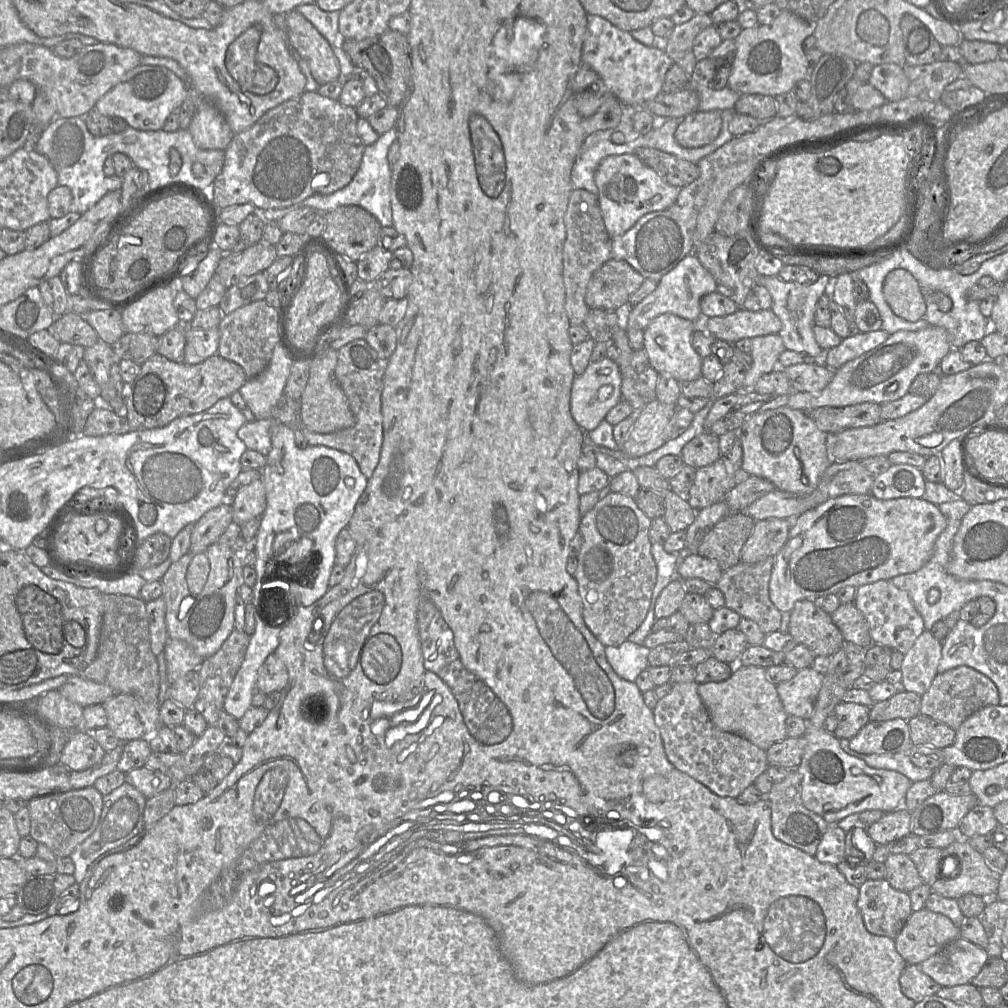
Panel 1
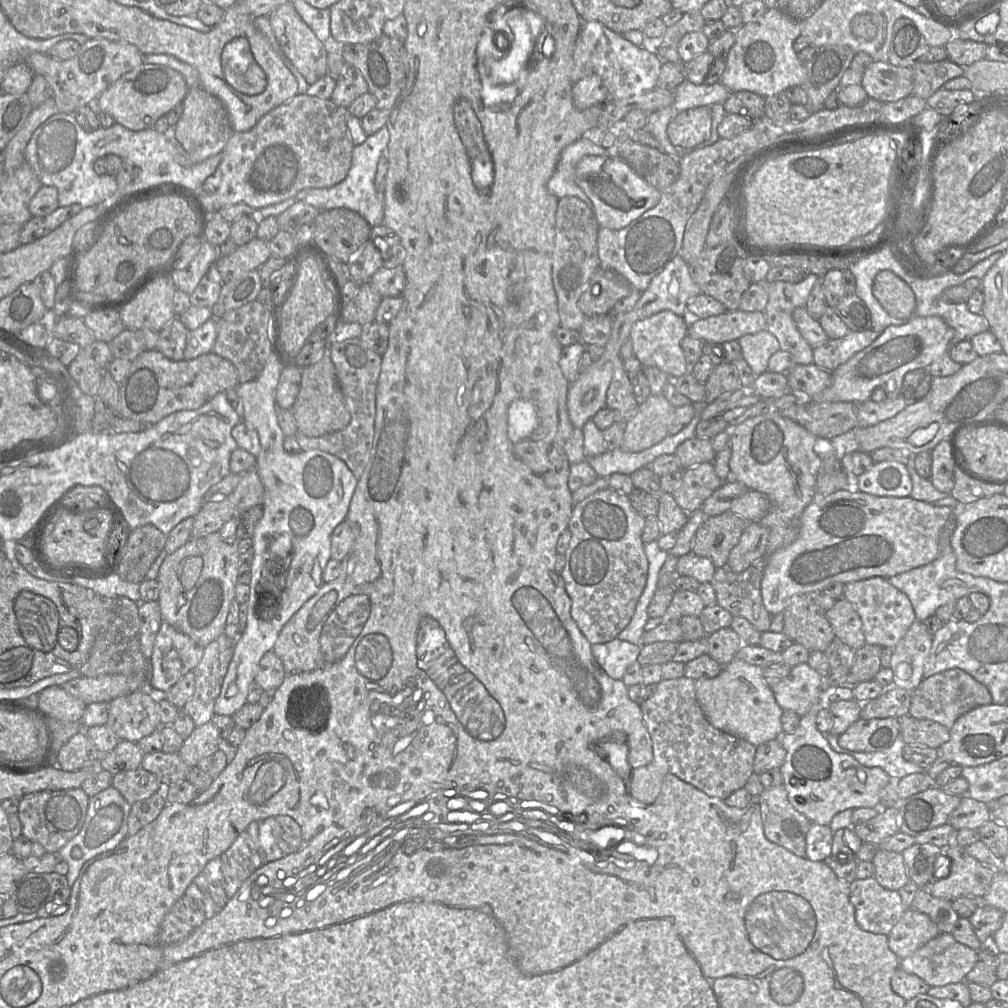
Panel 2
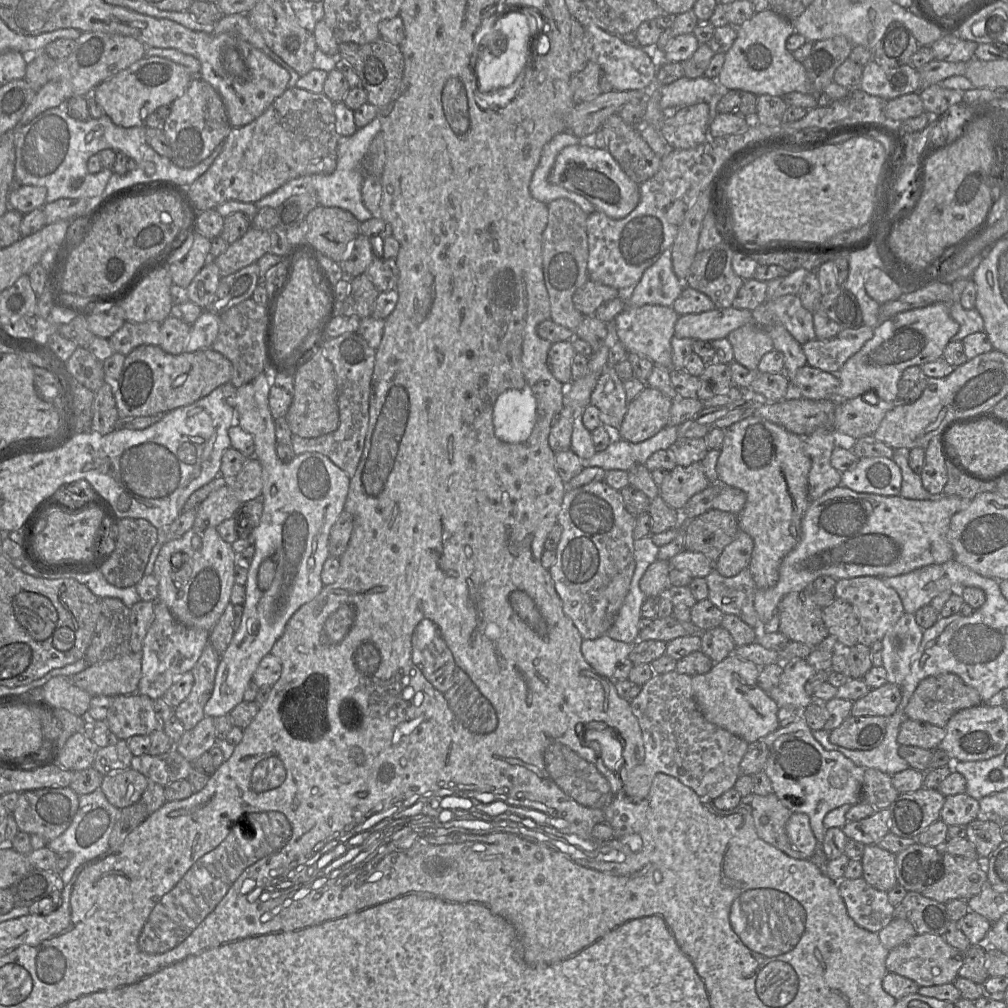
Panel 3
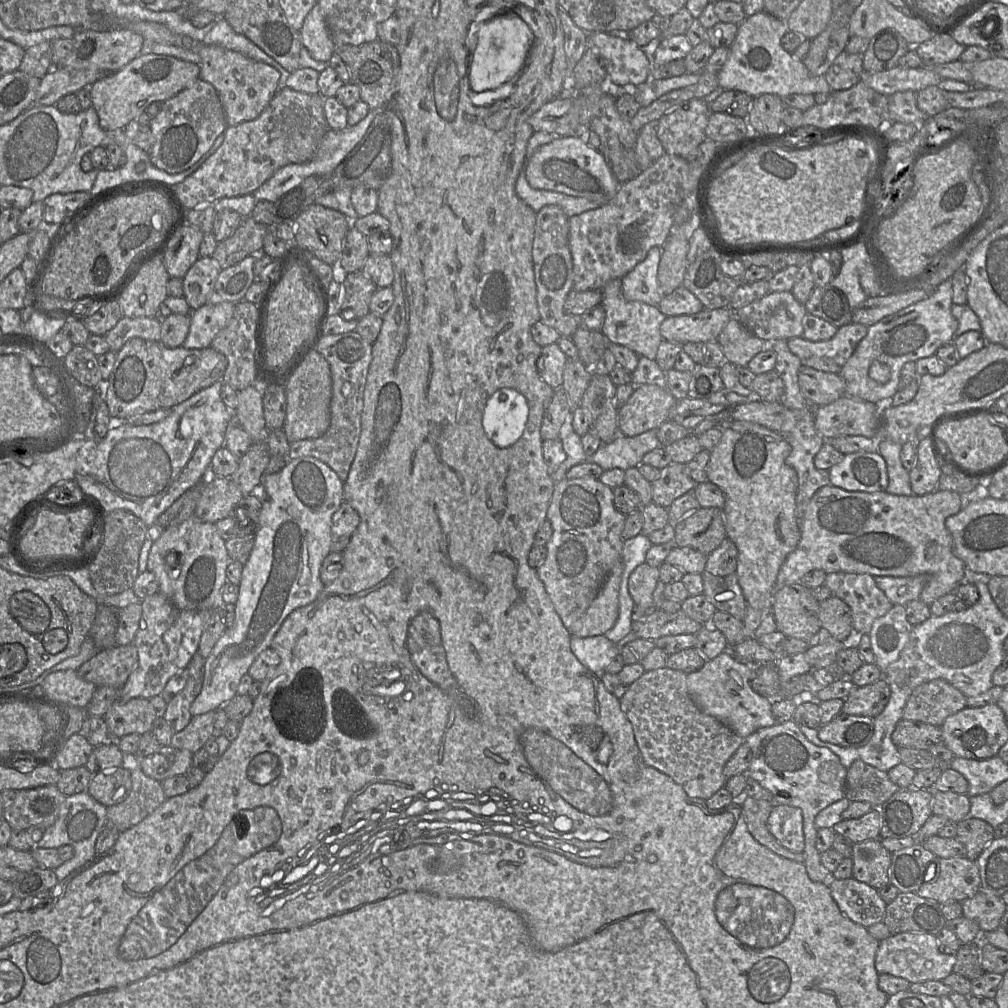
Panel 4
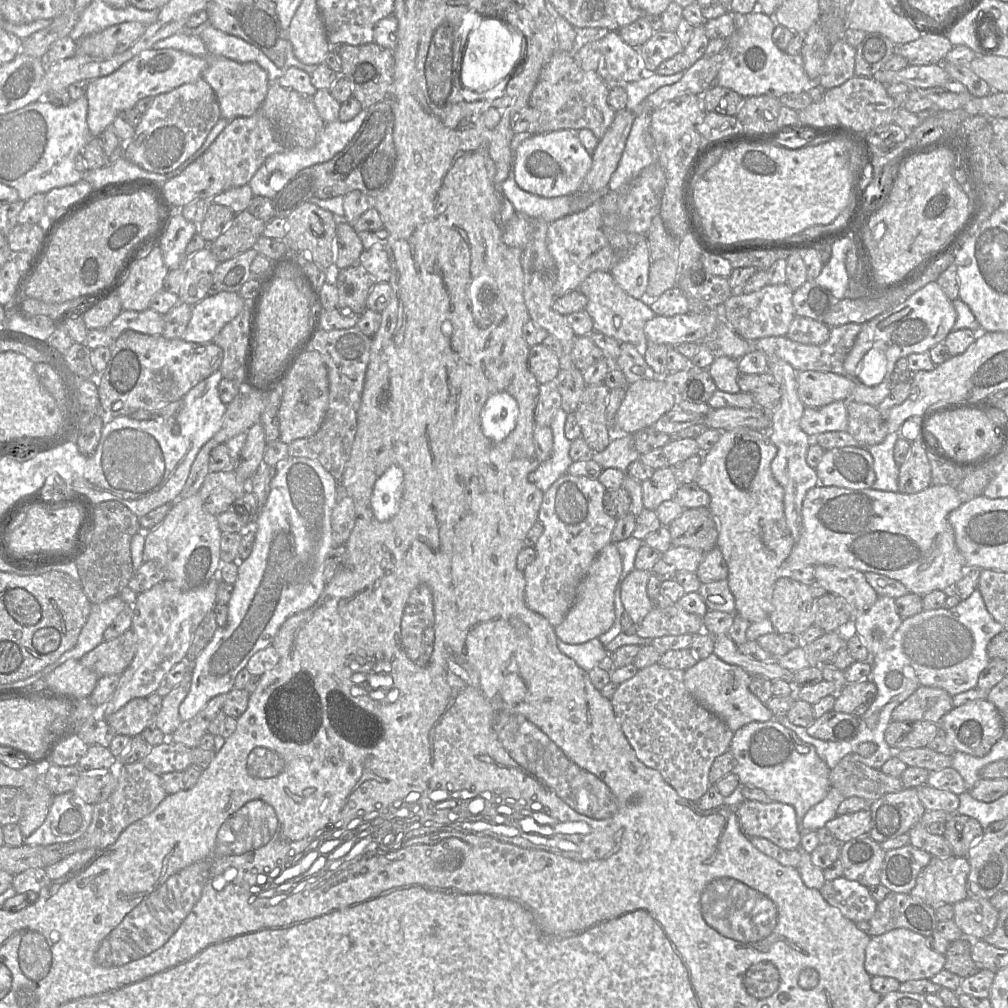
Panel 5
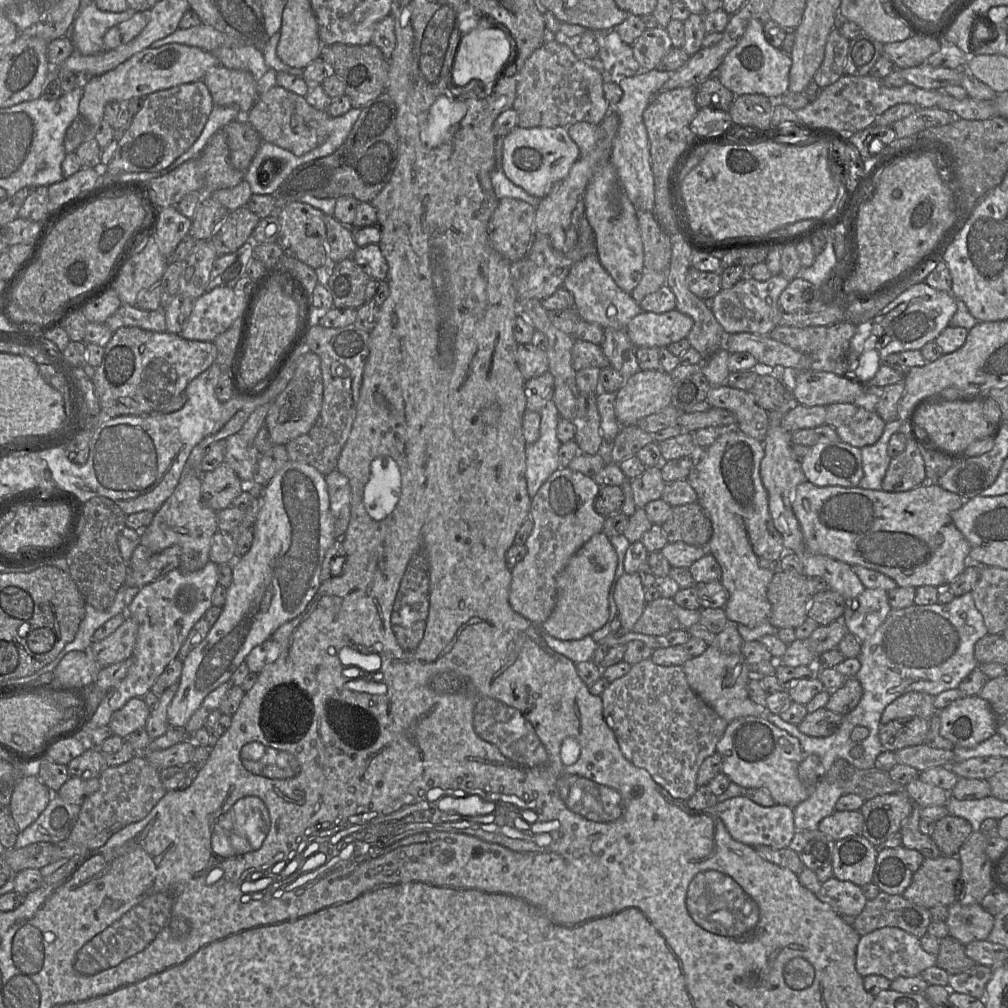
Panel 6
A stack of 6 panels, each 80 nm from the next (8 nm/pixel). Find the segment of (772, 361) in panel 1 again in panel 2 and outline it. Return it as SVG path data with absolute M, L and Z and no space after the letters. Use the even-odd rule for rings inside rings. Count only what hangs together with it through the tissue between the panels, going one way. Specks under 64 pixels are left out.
M767 330L742 336L738 342L741 355L755 376L767 371L769 358L780 350L777 338Z

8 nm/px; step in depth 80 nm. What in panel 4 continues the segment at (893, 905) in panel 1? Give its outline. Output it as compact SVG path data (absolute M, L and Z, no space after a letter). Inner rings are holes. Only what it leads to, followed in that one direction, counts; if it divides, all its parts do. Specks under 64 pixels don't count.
M854 878L831 879L826 883L841 912L864 927L883 921L887 904L878 890Z

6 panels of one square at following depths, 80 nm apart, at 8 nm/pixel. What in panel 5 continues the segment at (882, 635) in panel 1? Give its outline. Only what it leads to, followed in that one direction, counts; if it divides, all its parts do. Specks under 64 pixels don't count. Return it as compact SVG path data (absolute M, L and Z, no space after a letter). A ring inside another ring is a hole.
M828 565L814 566L815 580L829 593L840 596L849 606L850 624L868 611L878 598L863 572Z

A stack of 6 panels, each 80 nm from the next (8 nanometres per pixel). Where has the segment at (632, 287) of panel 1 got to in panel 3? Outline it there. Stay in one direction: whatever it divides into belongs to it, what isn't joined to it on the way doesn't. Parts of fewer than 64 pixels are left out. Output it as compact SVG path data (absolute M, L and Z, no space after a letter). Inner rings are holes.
M589 280L573 295L573 304L584 317L591 316L603 303L620 297L623 292L601 283Z

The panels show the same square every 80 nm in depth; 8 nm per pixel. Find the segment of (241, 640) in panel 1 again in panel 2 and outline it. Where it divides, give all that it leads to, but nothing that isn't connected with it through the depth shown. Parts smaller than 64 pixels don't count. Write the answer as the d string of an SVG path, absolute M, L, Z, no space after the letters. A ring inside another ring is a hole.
M222 634L204 648L203 657L193 670L195 690L181 709L196 727L211 722L214 706L232 660L236 640Z

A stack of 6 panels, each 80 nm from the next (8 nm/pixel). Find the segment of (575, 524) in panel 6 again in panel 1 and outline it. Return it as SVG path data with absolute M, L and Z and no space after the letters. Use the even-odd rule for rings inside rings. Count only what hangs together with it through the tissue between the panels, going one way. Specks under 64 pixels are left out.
M613 491L581 516L582 544L576 557L571 551L567 570L578 583L585 624L605 647L628 640L648 614L657 581L649 538L651 522L634 498Z

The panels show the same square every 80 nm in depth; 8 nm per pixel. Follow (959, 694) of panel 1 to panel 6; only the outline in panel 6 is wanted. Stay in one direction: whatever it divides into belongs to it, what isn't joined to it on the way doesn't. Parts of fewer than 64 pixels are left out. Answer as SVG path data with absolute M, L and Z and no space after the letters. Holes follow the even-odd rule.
M909 692L894 700L883 711L881 725L892 720L917 716L930 719L938 713L934 705L935 696L923 692Z

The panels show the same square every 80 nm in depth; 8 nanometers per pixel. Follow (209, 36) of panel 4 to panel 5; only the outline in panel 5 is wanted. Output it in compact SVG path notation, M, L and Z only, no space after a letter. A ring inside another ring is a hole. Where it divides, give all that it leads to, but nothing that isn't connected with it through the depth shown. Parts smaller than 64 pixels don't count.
M214 26L204 29L201 39L210 56L223 56L240 63L257 63L267 72L270 83L277 83L282 76L284 69L278 68L257 47Z

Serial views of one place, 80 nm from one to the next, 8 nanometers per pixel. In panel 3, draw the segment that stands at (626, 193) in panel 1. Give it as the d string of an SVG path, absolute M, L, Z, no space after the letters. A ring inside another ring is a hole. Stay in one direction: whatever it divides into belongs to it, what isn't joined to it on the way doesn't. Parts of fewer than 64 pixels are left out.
M581 143L563 148L557 155L548 182L574 192L592 203L596 211L613 219L623 219L638 205L639 185L622 170L606 149L597 149Z

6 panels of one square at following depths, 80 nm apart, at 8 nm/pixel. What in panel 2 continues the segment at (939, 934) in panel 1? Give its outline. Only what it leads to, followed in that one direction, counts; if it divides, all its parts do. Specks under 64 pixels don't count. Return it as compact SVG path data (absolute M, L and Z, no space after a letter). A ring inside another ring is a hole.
M907 908L888 935L889 947L901 960L939 934L938 927L928 915Z

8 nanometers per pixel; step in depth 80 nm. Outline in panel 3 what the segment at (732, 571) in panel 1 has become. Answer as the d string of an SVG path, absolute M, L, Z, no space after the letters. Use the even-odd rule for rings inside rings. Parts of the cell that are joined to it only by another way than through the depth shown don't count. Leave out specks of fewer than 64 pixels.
M748 569L733 577L724 577L713 570L705 580L709 589L708 600L724 614L735 615L760 631L760 626L764 624L760 623L754 607L758 589Z

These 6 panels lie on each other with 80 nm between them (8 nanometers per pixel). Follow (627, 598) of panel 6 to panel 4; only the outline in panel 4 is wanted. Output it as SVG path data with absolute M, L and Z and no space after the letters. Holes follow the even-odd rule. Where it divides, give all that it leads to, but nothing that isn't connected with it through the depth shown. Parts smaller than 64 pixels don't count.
M643 563L637 566L628 581L628 590L637 609L649 612L654 609L653 592L659 582L659 568Z

